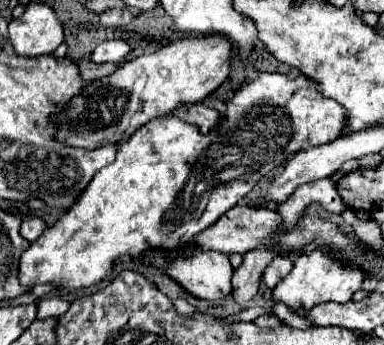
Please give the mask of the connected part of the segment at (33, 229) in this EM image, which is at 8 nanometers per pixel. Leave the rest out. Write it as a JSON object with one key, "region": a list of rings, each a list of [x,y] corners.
{"region":[[[25,218],[23,224],[21,224],[21,236],[27,240],[27,242],[35,242],[45,230],[45,222],[41,218]]]}

